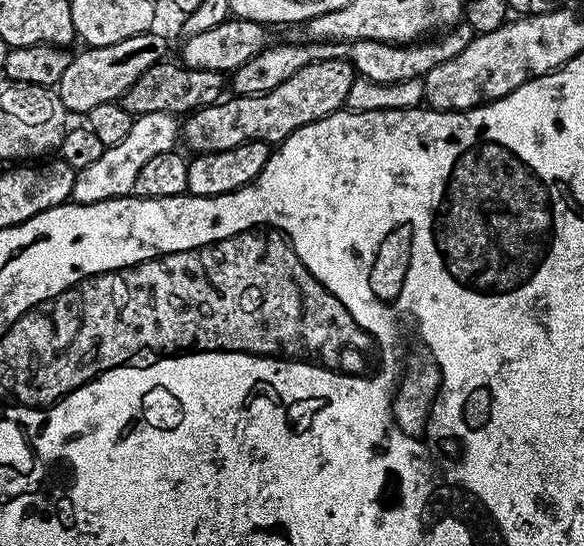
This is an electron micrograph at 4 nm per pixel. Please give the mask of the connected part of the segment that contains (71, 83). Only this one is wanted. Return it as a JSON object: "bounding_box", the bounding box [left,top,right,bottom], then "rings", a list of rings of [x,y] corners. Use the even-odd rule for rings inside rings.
{"bounding_box":[58,30,169,114],"rings":[[[153,30],[134,34],[134,38],[114,42],[114,46],[85,47],[84,52],[77,51],[58,85],[58,103],[64,111],[68,114],[86,114],[94,110],[94,106],[102,106],[102,102],[119,101],[122,93],[130,90],[130,86],[134,86],[134,82],[138,82],[138,78],[142,78],[150,66],[160,63],[169,55],[168,44],[158,32]]]}

